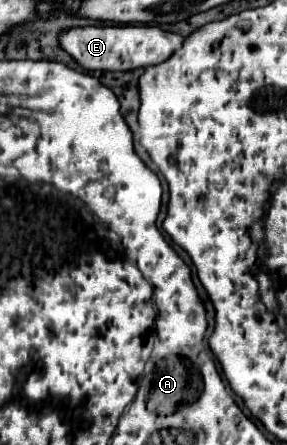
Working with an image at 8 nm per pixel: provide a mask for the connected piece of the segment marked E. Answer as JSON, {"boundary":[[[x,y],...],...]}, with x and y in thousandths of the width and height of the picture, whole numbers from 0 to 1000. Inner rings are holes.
{"boundary":[[[317,56],[317,61],[261,61],[247,70],[213,74],[213,106],[268,133],[268,142],[296,155],[352,155],[352,160],[456,160],[477,151],[554,146],[610,119],[645,92],[645,83],[617,74],[568,70],[526,56]]]}

